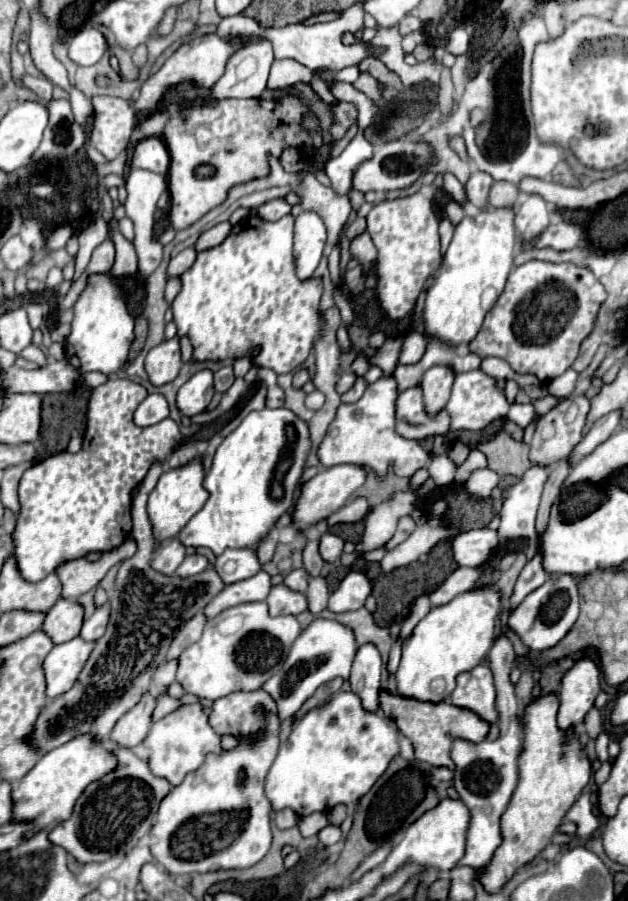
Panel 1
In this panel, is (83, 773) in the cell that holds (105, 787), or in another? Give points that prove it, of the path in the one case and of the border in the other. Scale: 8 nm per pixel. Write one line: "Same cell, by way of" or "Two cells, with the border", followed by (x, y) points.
Two cells, with the border (77, 802), (78, 798), (84, 793), (84, 790), (92, 782), (98, 781), (106, 776), (107, 773), (112, 772), (118, 763)

